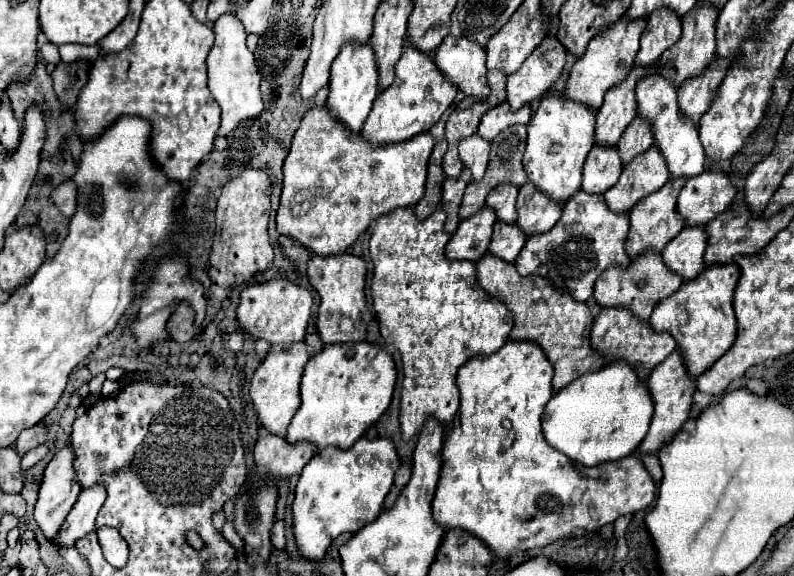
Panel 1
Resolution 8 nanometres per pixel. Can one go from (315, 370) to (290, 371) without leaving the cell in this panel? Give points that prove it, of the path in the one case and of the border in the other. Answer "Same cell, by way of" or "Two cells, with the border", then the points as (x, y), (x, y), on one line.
Two cells, with the border (285, 438), (290, 421), (301, 405), (301, 378), (304, 367), (311, 358)

